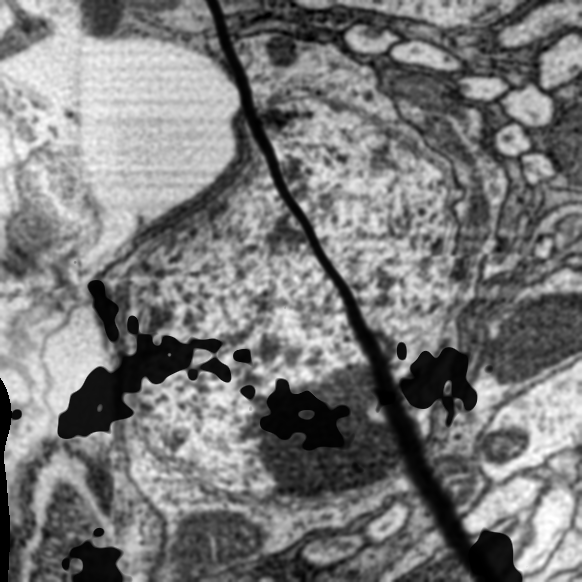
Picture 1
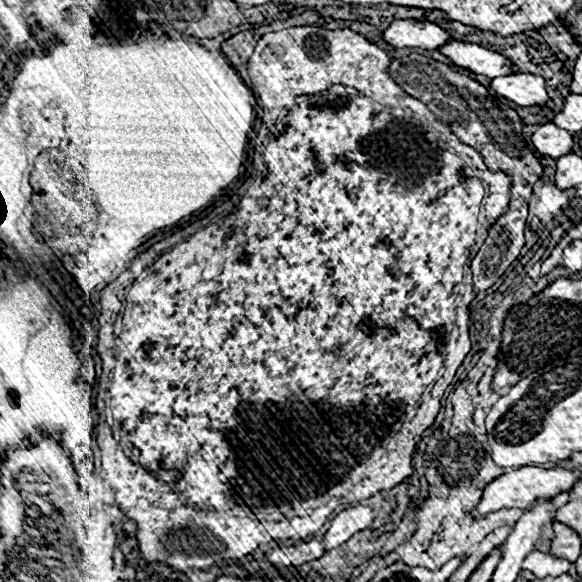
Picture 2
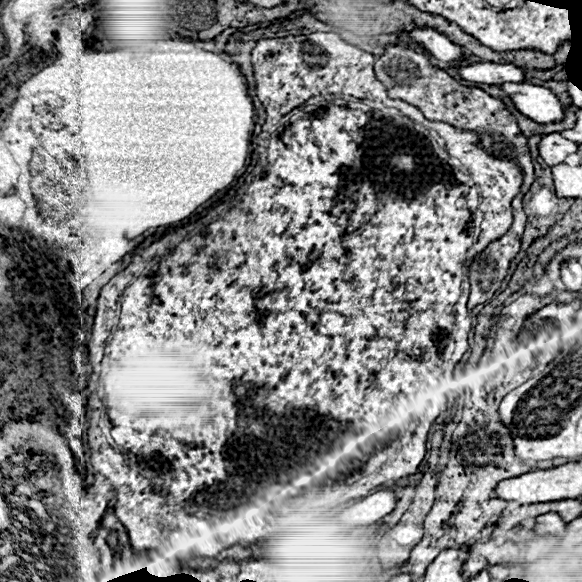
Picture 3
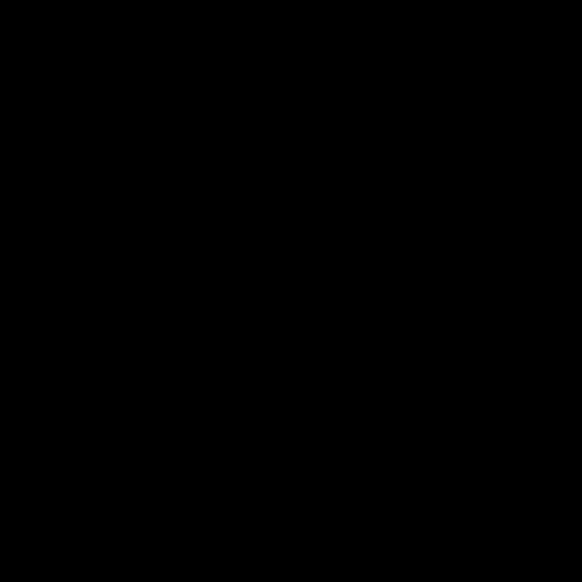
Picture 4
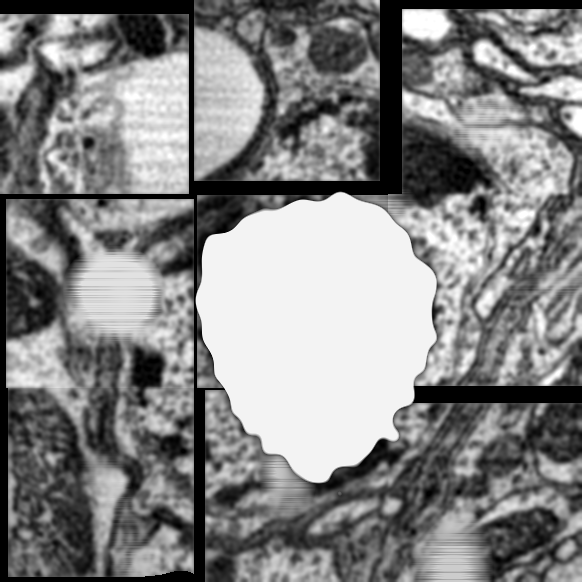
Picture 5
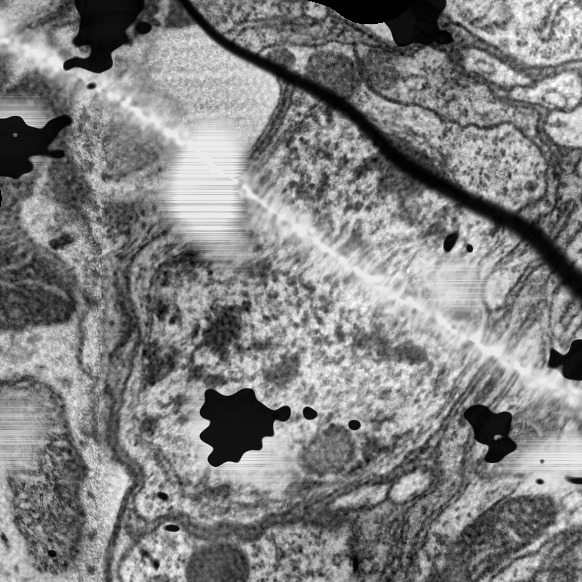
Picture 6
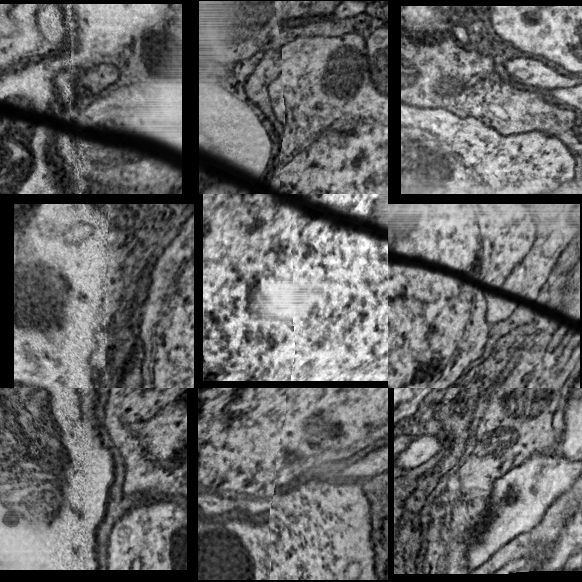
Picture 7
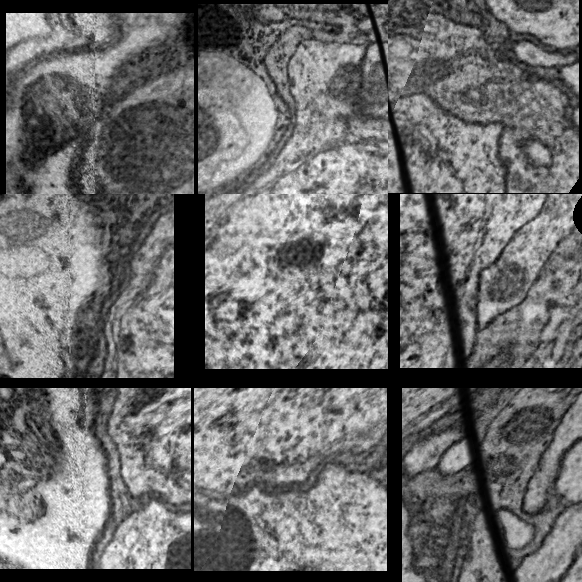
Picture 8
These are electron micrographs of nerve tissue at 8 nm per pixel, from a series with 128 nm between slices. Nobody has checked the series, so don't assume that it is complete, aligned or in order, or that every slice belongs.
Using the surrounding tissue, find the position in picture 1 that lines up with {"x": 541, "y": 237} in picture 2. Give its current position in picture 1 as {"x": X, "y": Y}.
{"x": 515, "y": 242}

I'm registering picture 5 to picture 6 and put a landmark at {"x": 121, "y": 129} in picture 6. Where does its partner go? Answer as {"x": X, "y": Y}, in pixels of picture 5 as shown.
{"x": 101, "y": 148}

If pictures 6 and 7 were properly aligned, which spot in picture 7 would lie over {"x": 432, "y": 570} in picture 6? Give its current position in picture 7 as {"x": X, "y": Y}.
{"x": 430, "y": 542}

